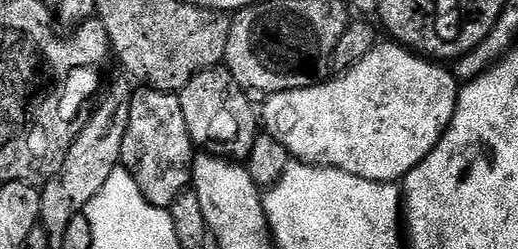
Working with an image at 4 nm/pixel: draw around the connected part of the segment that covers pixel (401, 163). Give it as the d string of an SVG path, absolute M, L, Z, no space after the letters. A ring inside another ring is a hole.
M378 43L367 58L347 72L334 75L334 80L312 84L310 88L296 88L276 92L264 101L263 128L289 151L294 161L338 168L359 178L380 184L404 181L409 171L441 141L457 105L458 85L448 67L430 62L426 57L396 43Z

